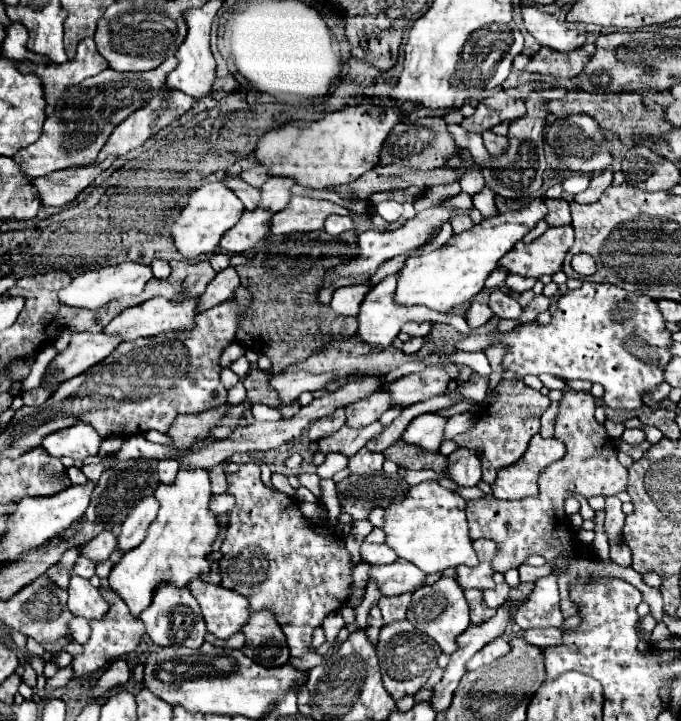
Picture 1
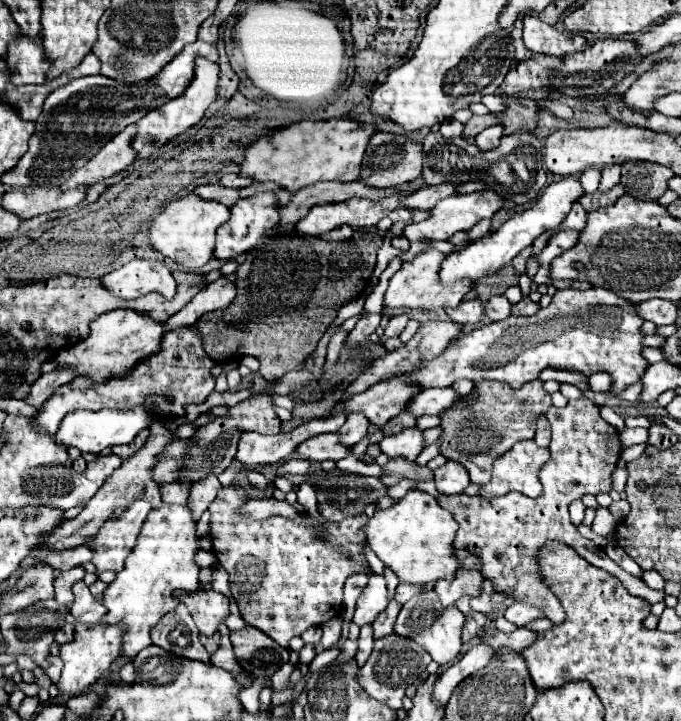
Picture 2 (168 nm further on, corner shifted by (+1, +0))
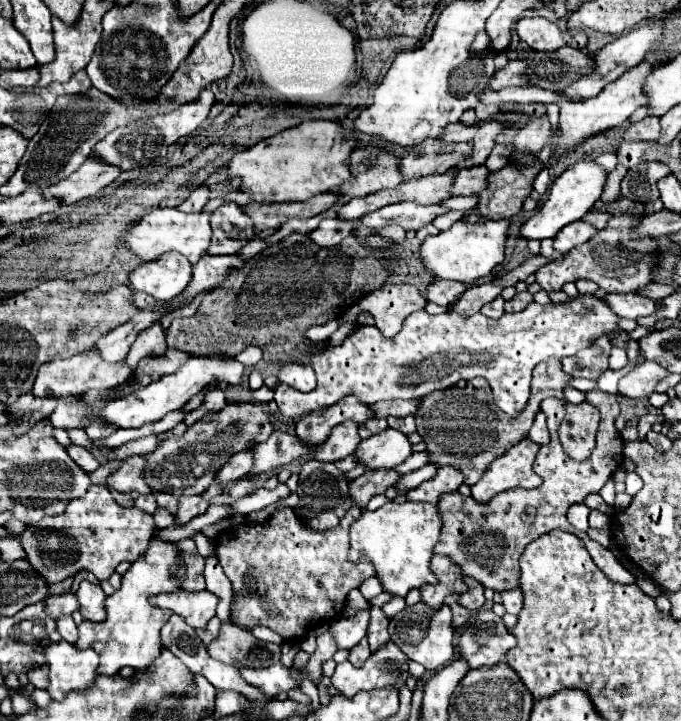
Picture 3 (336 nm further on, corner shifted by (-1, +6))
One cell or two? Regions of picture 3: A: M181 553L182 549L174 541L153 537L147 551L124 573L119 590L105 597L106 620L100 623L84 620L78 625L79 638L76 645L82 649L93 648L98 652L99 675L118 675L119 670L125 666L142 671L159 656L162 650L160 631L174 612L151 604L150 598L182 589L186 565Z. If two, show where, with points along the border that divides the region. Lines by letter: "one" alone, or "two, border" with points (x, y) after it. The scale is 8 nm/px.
A: one

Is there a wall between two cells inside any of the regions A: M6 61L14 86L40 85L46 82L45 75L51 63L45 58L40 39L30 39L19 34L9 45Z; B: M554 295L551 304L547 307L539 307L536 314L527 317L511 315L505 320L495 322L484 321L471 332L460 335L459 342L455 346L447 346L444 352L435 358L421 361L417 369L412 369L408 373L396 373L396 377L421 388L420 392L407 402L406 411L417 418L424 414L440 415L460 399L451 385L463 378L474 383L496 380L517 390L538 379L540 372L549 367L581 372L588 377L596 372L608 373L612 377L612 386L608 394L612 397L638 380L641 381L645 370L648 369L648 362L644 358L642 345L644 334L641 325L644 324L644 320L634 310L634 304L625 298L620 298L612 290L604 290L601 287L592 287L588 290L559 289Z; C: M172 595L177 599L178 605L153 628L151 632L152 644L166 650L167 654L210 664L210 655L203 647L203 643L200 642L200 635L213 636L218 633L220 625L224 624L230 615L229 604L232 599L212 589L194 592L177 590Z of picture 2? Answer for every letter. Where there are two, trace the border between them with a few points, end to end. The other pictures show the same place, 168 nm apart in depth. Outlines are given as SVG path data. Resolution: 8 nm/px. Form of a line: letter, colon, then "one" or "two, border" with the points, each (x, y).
A: one
B: two, border (450, 387), (428, 387), (421, 389)
C: two, border (178, 603), (180, 602), (186, 608), (200, 634)

